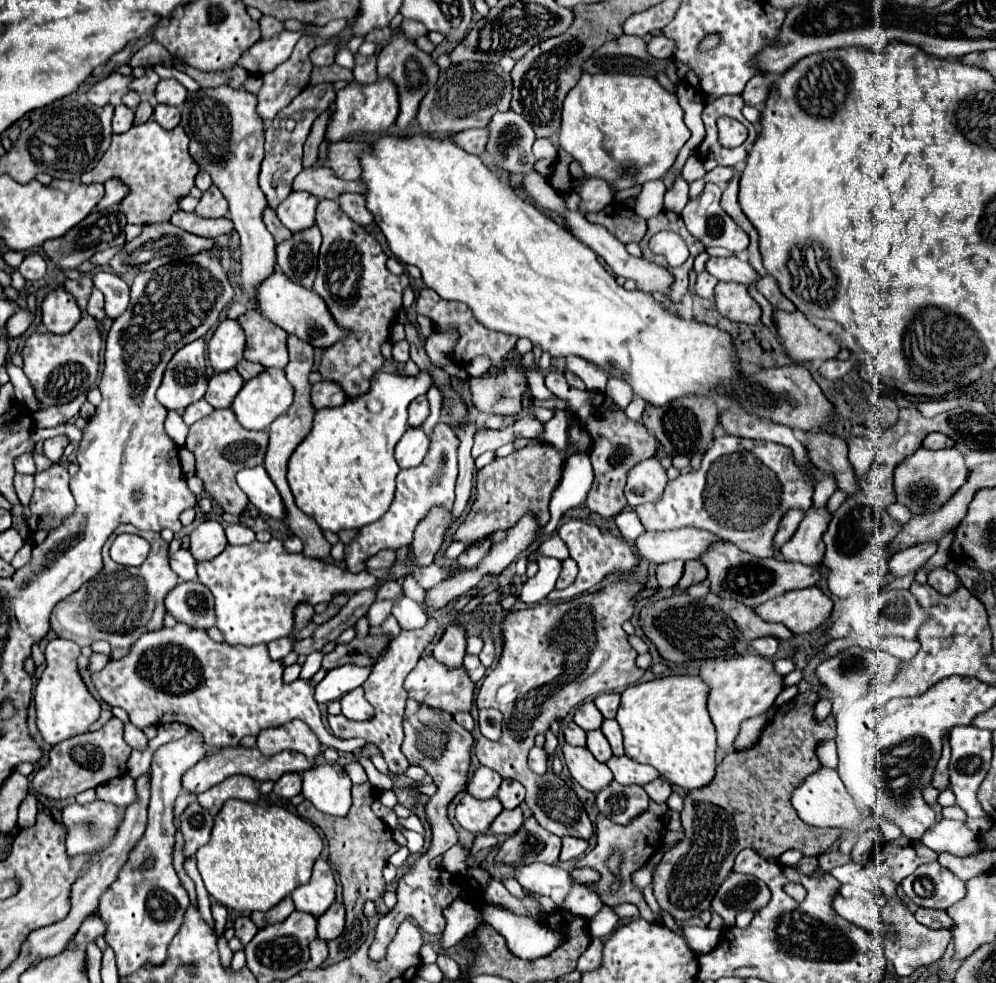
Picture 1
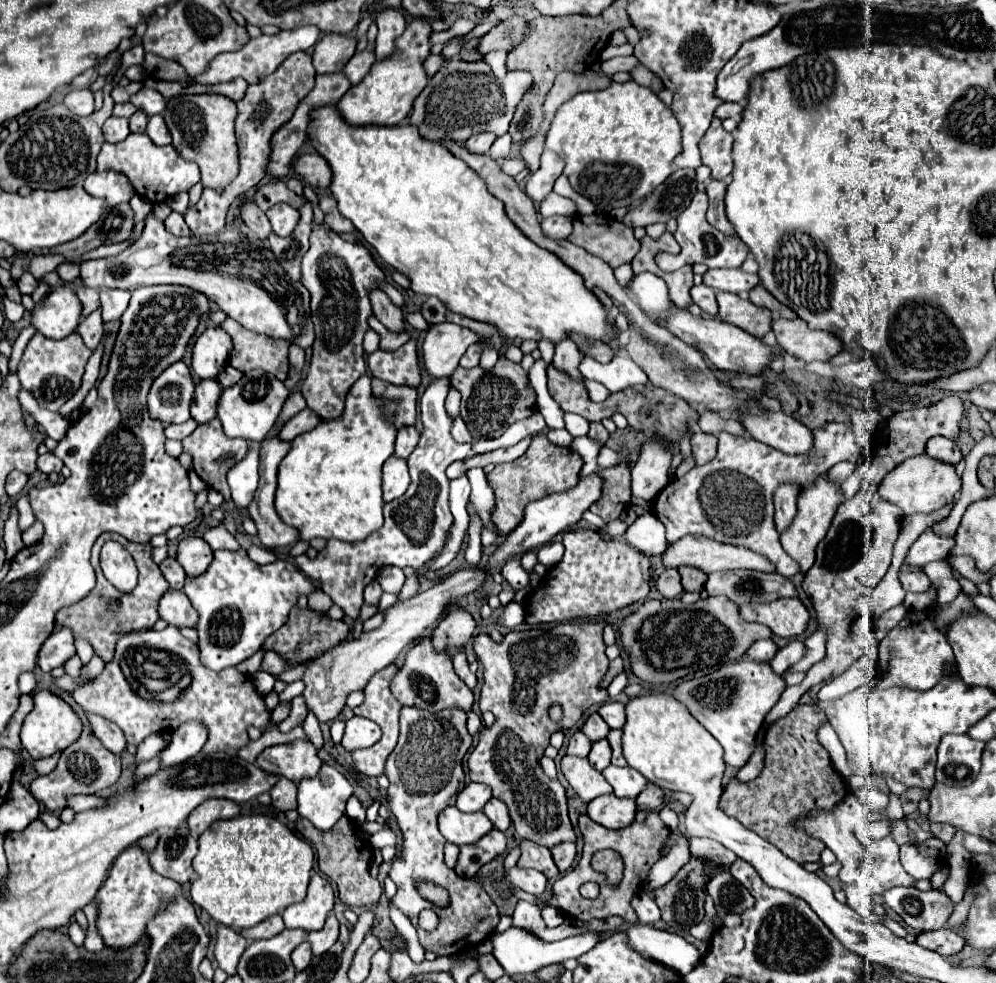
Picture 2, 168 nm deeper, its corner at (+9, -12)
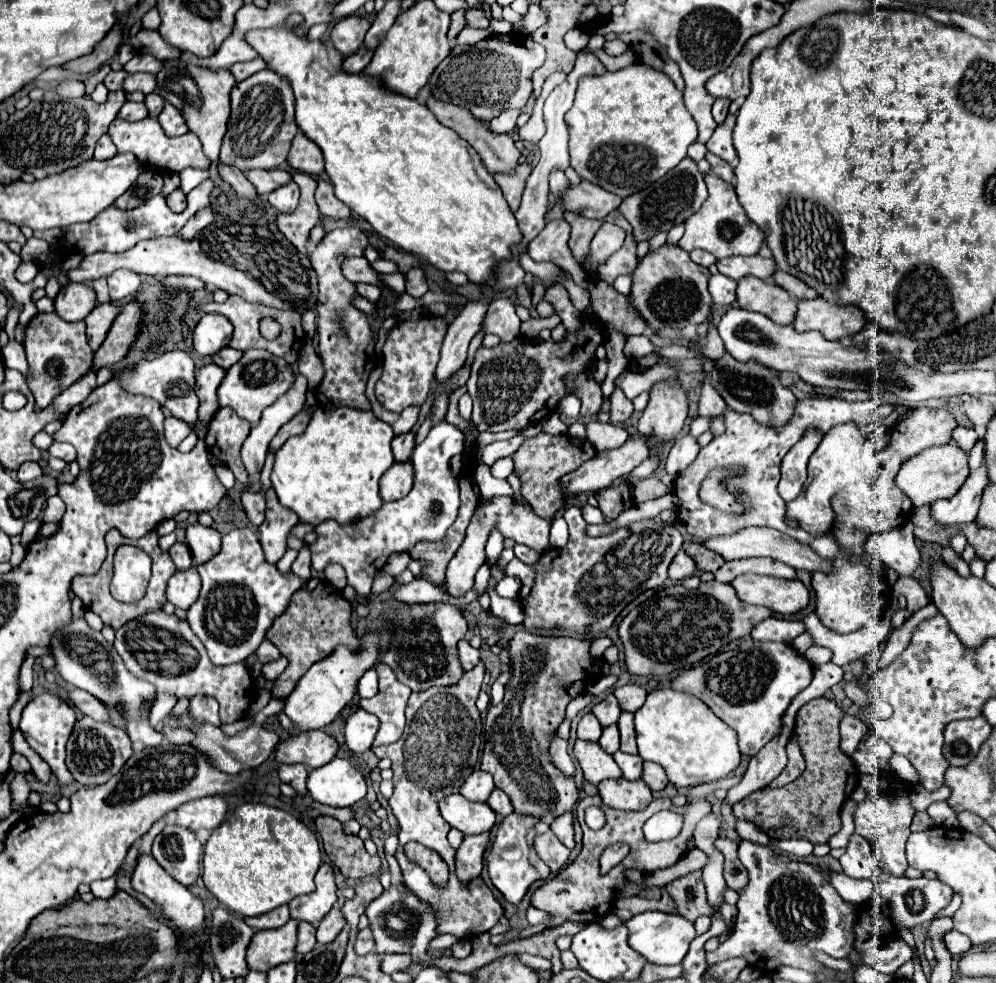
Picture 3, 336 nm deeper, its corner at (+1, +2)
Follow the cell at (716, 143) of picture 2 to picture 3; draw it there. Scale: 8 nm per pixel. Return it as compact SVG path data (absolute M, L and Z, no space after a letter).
M730 114L730 116L726 118L726 124L718 126L718 128L714 130L712 138L710 138L708 144L706 144L710 152L718 154L718 156L720 156L722 160L726 160L726 162L734 162L734 160L738 158L736 148L734 148L734 144L732 144L732 130L734 130L734 124L736 124L736 116Z

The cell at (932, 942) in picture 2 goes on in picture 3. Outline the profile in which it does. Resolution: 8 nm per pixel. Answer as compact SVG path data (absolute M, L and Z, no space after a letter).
M956 930L948 932L948 934L944 936L944 942L946 942L946 948L950 950L950 954L954 954L954 956L964 954L964 952L968 952L968 950L972 948L970 940L968 940L966 936L962 936L960 932L956 932Z

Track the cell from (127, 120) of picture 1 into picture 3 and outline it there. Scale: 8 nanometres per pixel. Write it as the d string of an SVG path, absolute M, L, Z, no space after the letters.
M126 102L118 114L118 118L128 120L128 122L136 122L136 120L144 120L148 118L148 108L144 104L138 102Z

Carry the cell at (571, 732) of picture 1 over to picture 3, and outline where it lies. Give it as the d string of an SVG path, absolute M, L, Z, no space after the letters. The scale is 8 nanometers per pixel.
M592 712L584 714L582 720L578 722L578 738L582 738L582 740L598 742L600 732L602 732L602 726L600 726L600 722L592 716Z

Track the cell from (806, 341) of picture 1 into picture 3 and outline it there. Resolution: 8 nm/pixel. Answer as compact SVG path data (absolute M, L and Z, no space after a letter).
M822 298L800 300L792 324L798 332L818 330L826 340L854 336L866 326L866 314L858 306L838 306Z

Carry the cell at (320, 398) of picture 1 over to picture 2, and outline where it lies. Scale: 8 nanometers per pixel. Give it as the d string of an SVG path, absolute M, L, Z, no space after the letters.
M304 408L302 412L298 412L296 416L292 416L292 418L284 424L284 428L280 430L282 440L292 440L292 438L296 438L298 434L316 428L320 422L322 422L322 420L318 418L318 414L314 414L310 408Z

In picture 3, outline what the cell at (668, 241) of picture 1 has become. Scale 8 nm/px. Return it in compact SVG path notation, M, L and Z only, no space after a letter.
M706 174L704 182L708 186L710 196L702 204L702 208L684 222L686 232L684 232L682 240L678 242L680 248L686 250L686 252L702 248L702 250L714 254L718 260L720 258L728 258L728 256L740 256L740 254L742 256L758 254L760 246L764 244L766 234L744 216L744 210L742 210L738 198L736 198L734 186L724 182L722 178L718 178L714 174Z

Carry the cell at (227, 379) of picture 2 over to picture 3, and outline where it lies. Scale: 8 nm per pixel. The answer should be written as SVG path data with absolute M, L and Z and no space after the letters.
M226 346L226 348L218 350L218 352L212 356L212 362L218 364L220 368L228 370L228 368L230 368L232 364L236 364L240 358L242 358L242 352L240 352L240 350L234 350L234 348Z

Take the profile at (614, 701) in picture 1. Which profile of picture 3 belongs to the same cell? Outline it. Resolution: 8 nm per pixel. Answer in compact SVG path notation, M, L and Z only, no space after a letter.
M626 684L626 686L616 688L616 690L614 690L614 696L618 698L622 710L626 710L626 712L636 712L636 710L642 708L642 704L646 702L648 692L646 692L642 686L638 686L638 684Z

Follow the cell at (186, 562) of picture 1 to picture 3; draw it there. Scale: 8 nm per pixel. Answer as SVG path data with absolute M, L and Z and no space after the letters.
M176 542L176 544L168 550L168 554L172 556L172 560L174 560L174 564L176 564L178 570L188 570L188 568L192 566L190 548L188 548L186 544L182 544L182 542Z

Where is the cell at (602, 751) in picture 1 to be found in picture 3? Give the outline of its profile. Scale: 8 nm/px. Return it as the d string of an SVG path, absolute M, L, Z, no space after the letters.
M606 726L602 730L602 736L600 736L600 746L608 752L608 754L614 754L618 748L620 748L620 734L618 734L618 726Z

